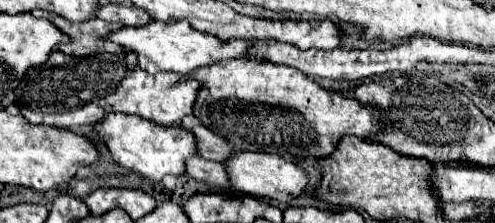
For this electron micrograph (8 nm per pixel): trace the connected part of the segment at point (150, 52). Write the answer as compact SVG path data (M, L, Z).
M177 20L177 22L149 22L147 26L141 28L119 28L117 32L107 36L115 44L121 44L127 50L135 50L139 56L139 66L141 70L149 74L157 72L177 72L183 76L189 76L201 66L217 64L221 60L231 60L231 58L247 58L249 46L253 46L251 40L221 40L213 34L205 34L199 30L193 30L189 22Z

